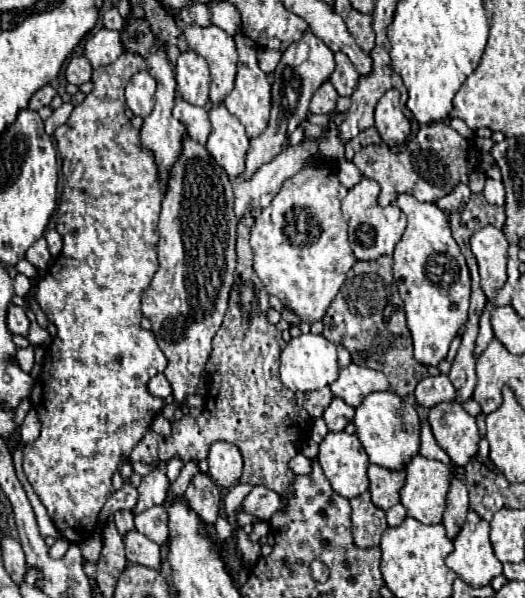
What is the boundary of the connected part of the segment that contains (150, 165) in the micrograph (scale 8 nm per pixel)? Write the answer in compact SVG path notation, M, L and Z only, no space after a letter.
M125 53L115 63L93 71L93 91L73 109L67 123L55 131L65 179L57 211L57 231L63 237L63 249L37 283L35 299L57 327L57 335L47 345L43 369L31 393L41 419L41 435L25 445L23 471L59 533L79 545L91 537L97 525L95 517L111 495L111 477L119 469L119 461L129 455L131 445L143 437L153 417L165 405L163 399L149 393L147 383L165 371L169 361L159 349L155 335L141 329L143 315L139 309L141 293L157 271L157 221L163 189L151 153L139 149L139 131L133 129L125 115L125 85L143 69L147 69L143 57Z

